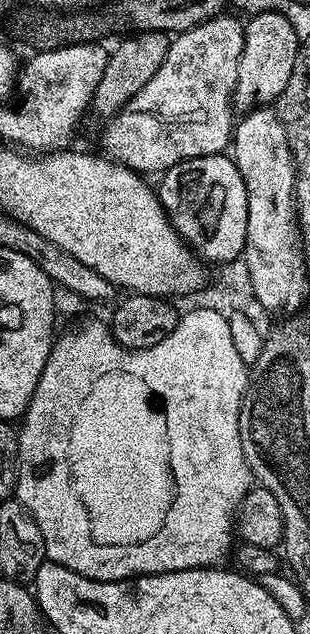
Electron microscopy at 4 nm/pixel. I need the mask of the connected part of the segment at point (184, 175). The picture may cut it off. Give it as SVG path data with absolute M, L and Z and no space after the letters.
M222 153L191 158L164 172L160 179L158 199L178 235L204 262L228 264L242 256L247 231L248 197L243 177L230 156Z

